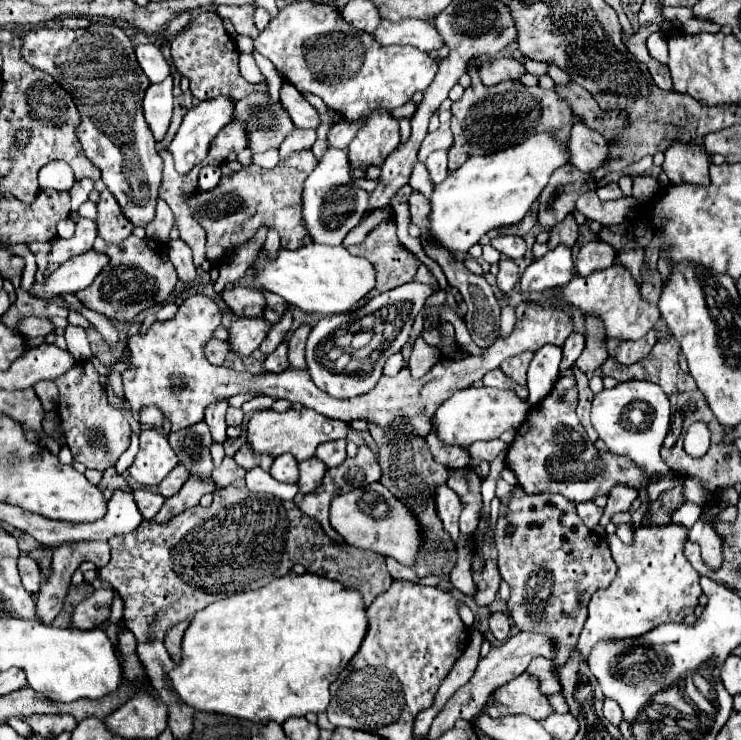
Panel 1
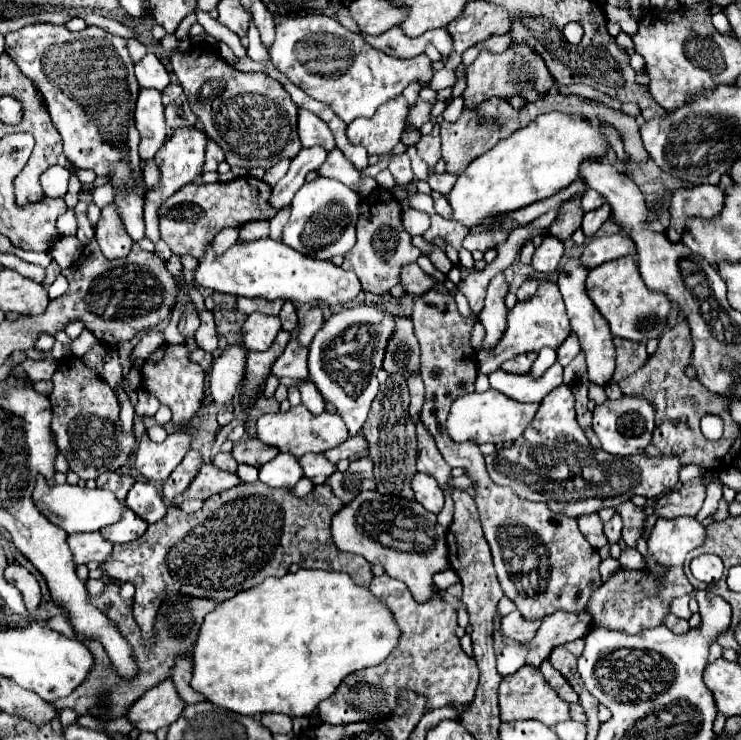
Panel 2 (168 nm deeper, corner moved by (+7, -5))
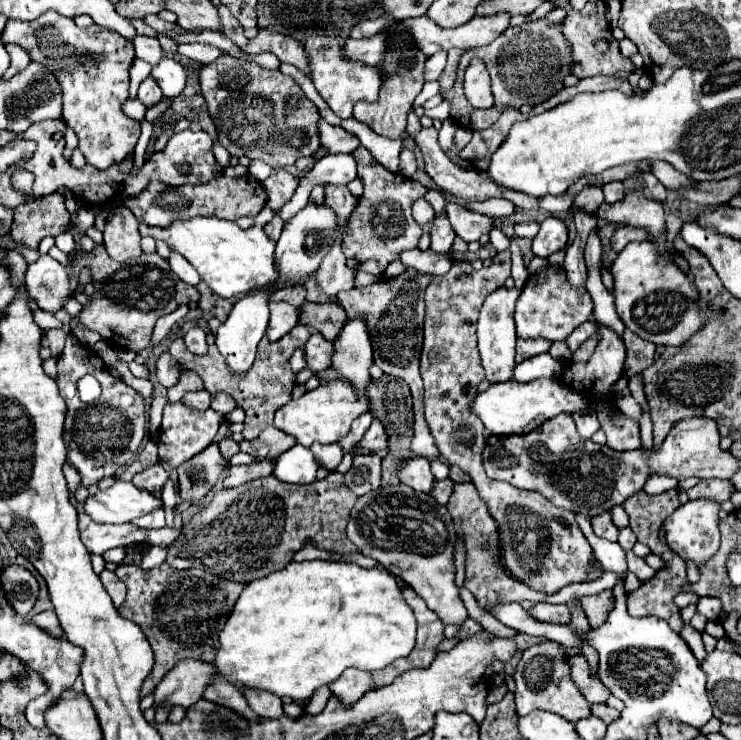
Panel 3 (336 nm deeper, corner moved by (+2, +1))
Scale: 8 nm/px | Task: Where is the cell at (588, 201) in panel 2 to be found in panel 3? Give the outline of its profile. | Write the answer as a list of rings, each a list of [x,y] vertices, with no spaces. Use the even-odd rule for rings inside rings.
[[[608,182],[604,184],[604,198],[606,202],[620,202],[624,198],[624,184],[622,182]]]

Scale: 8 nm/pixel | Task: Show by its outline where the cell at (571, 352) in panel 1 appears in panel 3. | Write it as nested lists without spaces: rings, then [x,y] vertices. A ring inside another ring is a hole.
[[[584,322],[582,326],[578,326],[578,328],[566,338],[570,350],[576,350],[576,348],[578,348],[586,338],[590,338],[594,332],[596,332],[596,322]]]

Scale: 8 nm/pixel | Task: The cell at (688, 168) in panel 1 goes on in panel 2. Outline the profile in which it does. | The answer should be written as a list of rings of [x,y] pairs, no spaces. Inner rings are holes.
[[[693,184],[687,188],[679,188],[679,192],[671,192],[671,224],[667,228],[668,238],[673,243],[681,241],[681,232],[685,228],[685,220],[689,216],[711,218],[719,214],[723,208],[723,192],[719,186],[711,184]]]

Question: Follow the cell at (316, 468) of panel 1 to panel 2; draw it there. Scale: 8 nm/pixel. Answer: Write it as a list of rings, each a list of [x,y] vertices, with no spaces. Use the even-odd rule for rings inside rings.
[[[307,454],[307,456],[299,458],[299,464],[301,464],[303,472],[305,472],[305,478],[309,478],[315,486],[323,484],[337,470],[337,466],[331,464],[321,454]]]

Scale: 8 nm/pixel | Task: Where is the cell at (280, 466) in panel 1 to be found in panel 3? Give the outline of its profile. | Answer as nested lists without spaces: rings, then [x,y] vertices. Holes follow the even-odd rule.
[[[292,446],[288,452],[276,458],[274,476],[282,482],[292,484],[312,484],[316,480],[316,470],[320,464],[316,462],[314,454],[306,446]]]

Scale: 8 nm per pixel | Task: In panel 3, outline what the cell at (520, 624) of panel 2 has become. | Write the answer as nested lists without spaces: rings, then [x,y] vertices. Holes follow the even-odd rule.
[[[536,604],[530,610],[530,614],[542,622],[560,622],[560,624],[568,624],[572,618],[566,604]]]

